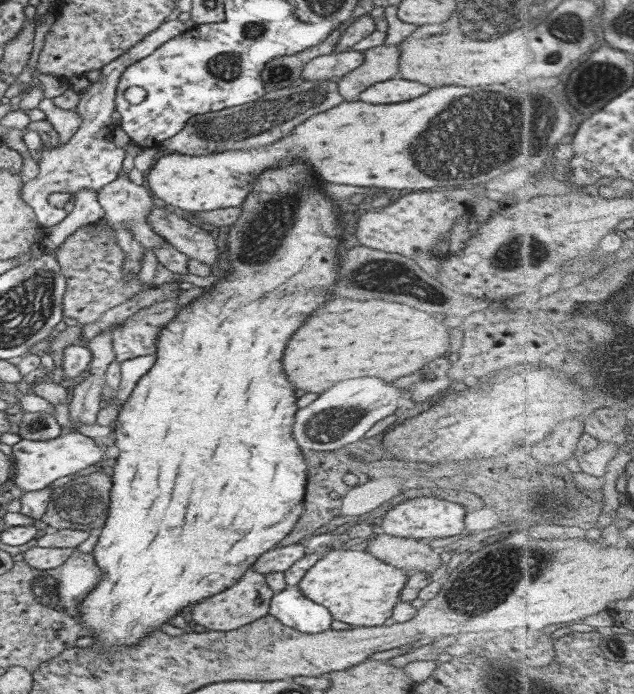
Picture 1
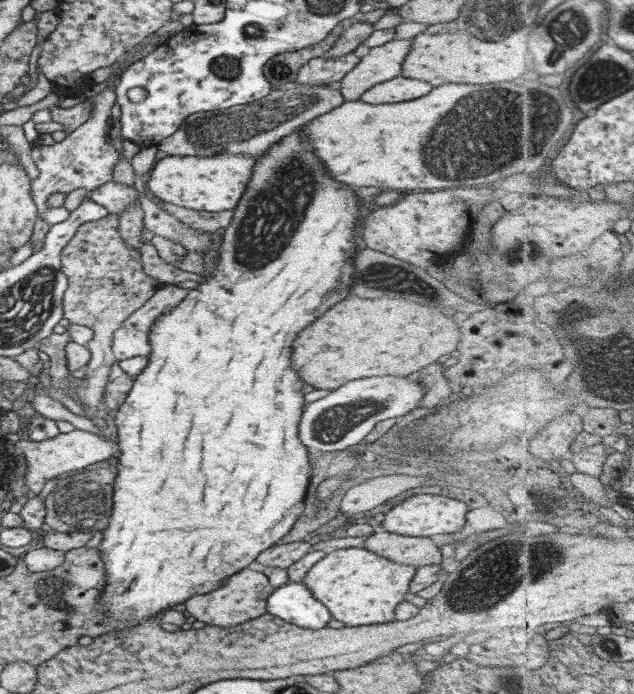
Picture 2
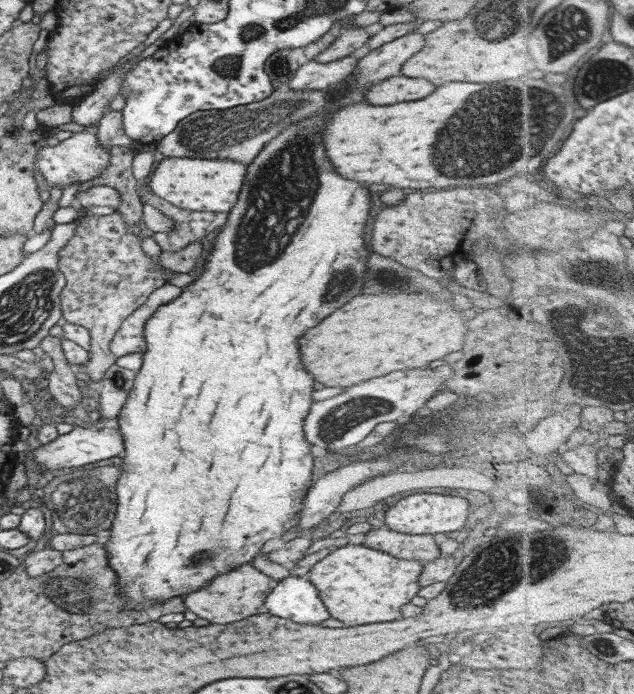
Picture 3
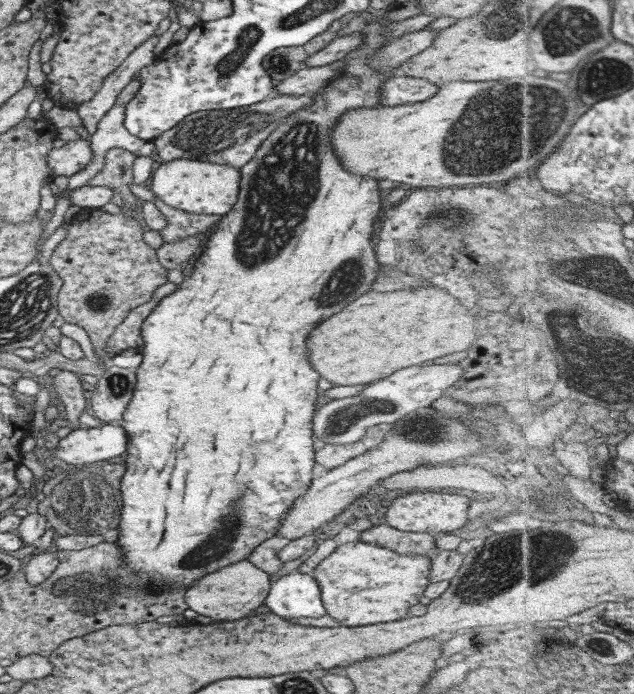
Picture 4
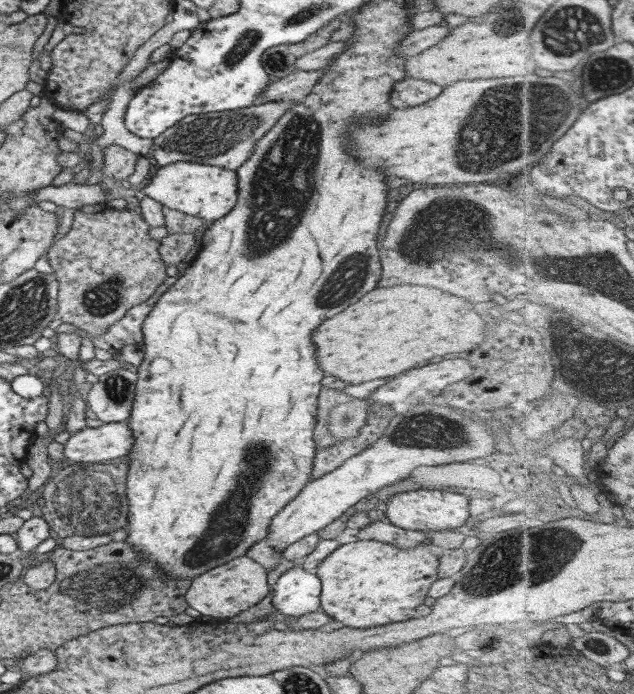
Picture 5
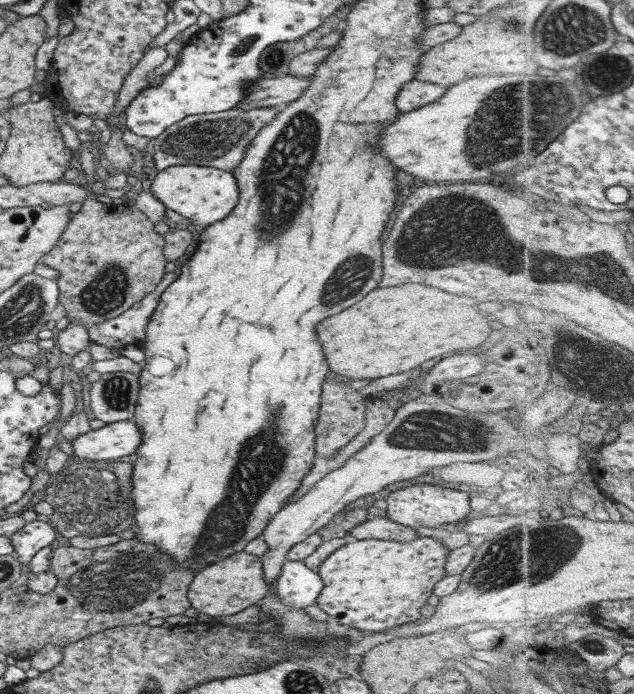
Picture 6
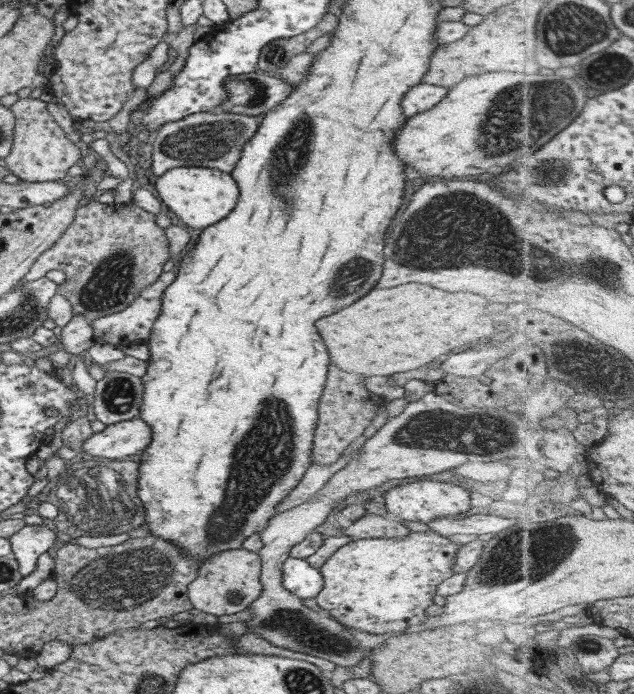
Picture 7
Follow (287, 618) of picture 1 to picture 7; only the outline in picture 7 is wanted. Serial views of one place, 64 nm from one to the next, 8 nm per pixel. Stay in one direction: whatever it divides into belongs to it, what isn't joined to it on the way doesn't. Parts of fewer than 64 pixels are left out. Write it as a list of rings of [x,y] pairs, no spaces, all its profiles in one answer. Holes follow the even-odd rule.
[[[288,557],[281,570],[283,586],[301,600],[316,597],[322,591],[322,573],[312,568],[307,559]]]

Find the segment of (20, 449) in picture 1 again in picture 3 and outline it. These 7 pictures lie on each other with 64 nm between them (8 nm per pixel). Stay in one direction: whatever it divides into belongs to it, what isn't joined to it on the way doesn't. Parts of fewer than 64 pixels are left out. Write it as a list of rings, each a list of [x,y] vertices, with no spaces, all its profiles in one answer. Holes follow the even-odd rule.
[[[74,426],[72,431],[67,434],[58,435],[56,440],[42,444],[38,448],[32,448],[32,450],[38,466],[53,474],[54,470],[58,468],[71,467],[75,470],[78,467],[99,464],[106,458],[114,458],[124,450],[124,441],[120,430],[116,428],[106,428],[105,426],[104,429],[99,430]]]

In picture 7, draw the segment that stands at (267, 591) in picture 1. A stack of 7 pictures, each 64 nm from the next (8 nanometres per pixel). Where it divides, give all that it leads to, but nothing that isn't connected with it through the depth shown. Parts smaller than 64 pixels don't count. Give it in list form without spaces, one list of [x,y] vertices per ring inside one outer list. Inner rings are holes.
[[[242,547],[218,552],[203,562],[198,577],[188,585],[187,596],[194,609],[216,617],[246,611],[261,596],[261,558]]]

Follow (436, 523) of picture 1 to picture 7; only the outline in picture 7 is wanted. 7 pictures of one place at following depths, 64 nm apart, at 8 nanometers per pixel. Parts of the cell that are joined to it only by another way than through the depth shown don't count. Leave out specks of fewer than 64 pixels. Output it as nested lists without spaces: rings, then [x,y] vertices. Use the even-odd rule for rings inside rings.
[[[442,476],[398,485],[388,490],[384,497],[389,517],[399,521],[404,519],[428,524],[434,517],[454,517],[470,510],[470,492],[462,486],[444,482]]]

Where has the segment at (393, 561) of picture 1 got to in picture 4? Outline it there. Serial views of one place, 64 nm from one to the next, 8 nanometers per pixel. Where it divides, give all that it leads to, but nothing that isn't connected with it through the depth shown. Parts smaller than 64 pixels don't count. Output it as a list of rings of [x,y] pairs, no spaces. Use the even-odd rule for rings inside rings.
[[[388,524],[372,525],[371,528],[360,533],[360,541],[388,547],[400,555],[428,555],[428,557],[430,557],[429,550],[436,546],[433,534],[430,532],[408,532],[392,528]]]

